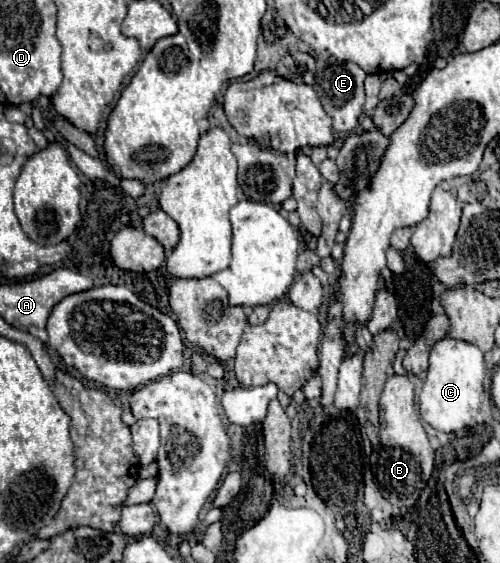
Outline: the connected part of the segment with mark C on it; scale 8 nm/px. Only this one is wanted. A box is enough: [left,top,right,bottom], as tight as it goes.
[420,336,484,432]

